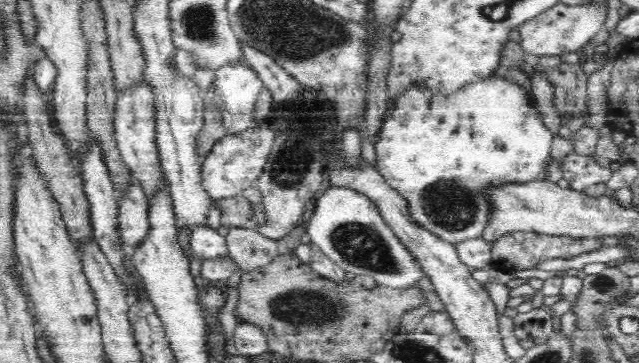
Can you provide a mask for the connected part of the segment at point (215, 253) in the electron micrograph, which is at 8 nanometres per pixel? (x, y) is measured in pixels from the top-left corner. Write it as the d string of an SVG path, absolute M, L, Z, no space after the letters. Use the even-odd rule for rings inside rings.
M207 221L195 223L187 240L187 259L208 262L213 260L231 261L226 236L222 236Z

